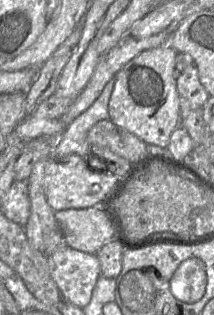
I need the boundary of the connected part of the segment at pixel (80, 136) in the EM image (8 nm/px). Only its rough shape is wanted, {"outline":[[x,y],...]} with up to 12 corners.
{"outline":[[113,77],[94,103],[70,123],[54,144],[52,155],[90,152],[87,134],[109,120]]}

